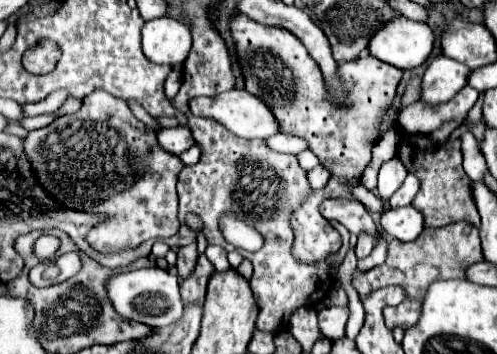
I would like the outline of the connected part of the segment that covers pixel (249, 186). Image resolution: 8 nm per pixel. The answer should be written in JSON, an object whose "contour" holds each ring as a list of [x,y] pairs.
{"contour":[[[187,115],[187,117],[189,117],[189,127],[193,129],[193,137],[195,137],[197,145],[201,147],[201,159],[195,165],[187,165],[179,173],[177,193],[179,193],[181,229],[179,229],[177,235],[167,239],[167,245],[181,247],[181,245],[189,245],[197,239],[197,233],[185,223],[185,217],[189,213],[195,213],[201,221],[205,221],[207,241],[211,245],[221,245],[225,251],[233,251],[235,247],[227,245],[227,241],[223,239],[223,235],[219,231],[219,215],[223,211],[231,211],[239,219],[253,225],[259,233],[263,233],[265,245],[257,253],[247,253],[247,251],[241,251],[241,253],[243,253],[243,257],[247,257],[253,263],[253,277],[251,277],[249,283],[251,283],[253,295],[255,295],[255,299],[261,307],[259,317],[257,317],[257,329],[267,331],[267,333],[279,333],[287,327],[287,323],[289,323],[289,319],[291,319],[291,315],[297,307],[321,301],[325,297],[325,293],[329,291],[329,285],[331,285],[327,259],[321,259],[315,265],[315,263],[303,263],[297,257],[293,257],[293,231],[289,227],[289,213],[291,213],[293,207],[299,205],[301,197],[311,191],[307,177],[305,177],[305,169],[299,167],[295,155],[275,153],[275,151],[267,149],[267,145],[261,139],[241,139],[241,137],[233,135],[229,129],[221,127],[219,123],[213,123],[213,119],[193,119],[193,115]]]}

